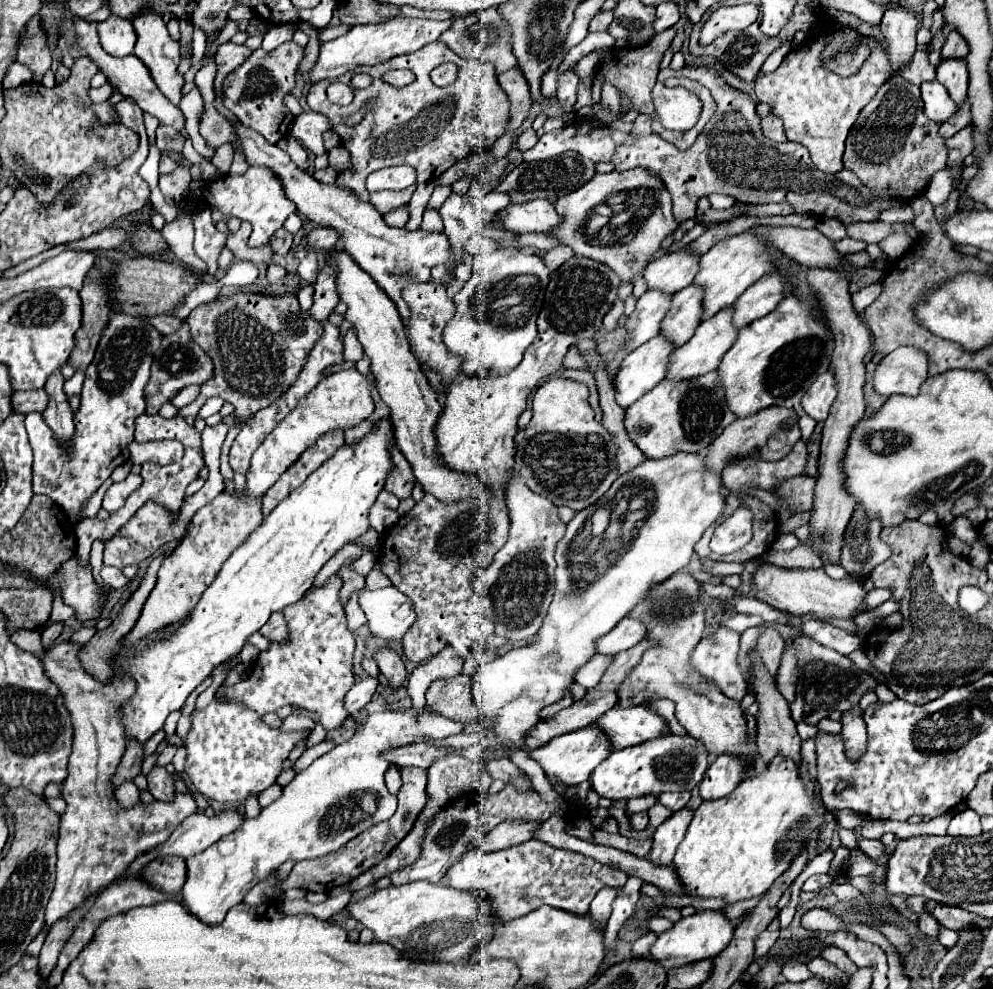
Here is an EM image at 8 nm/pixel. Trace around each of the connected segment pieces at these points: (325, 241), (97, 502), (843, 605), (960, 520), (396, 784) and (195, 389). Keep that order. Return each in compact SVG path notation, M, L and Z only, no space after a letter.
M317 227L307 235L307 243L315 249L335 249L341 245L341 233L331 227Z
M107 479L95 493L93 493L93 497L89 499L89 503L85 505L85 509L83 509L83 517L95 517L97 515L97 511L101 509L101 501L103 501L103 495L105 495L105 491L109 489L109 485L111 485L113 481L111 479Z
M761 563L759 569L753 575L753 589L755 599L797 615L815 613L819 619L827 617L839 617L839 619L853 619L855 609L861 607L865 589L861 581L855 581L851 577L847 579L831 579L821 569L783 569L771 563Z
M955 517L953 521L951 521L951 529L953 529L953 535L959 539L963 539L963 541L967 541L969 545L975 541L975 537L977 537L977 531L975 531L975 525L967 519L967 517Z
M389 765L389 769L387 769L387 773L385 773L385 783L387 783L387 789L393 793L393 795L397 795L397 791L399 791L399 787L401 787L401 769L397 767L397 765Z
M189 385L189 387L185 387L185 389L181 389L173 399L171 399L171 403L175 405L175 407L185 407L185 405L189 405L197 395L199 395L199 385Z

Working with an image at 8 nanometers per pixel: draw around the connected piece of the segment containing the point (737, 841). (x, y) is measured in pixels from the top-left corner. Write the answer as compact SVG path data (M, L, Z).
M775 755L775 759L773 759L765 769L757 771L753 777L743 779L743 783L739 783L731 795L721 797L719 801L703 801L703 803L699 805L699 809L695 811L693 821L691 821L687 833L685 833L685 839L683 839L683 841L679 843L679 847L677 847L673 865L675 865L677 873L679 873L681 883L685 885L685 889L687 889L687 893L689 893L691 897L723 897L723 899L727 899L729 903L735 903L735 901L741 901L741 899L747 899L747 897L757 897L757 895L765 893L765 891L775 883L775 879L777 879L779 875L783 875L783 873L791 867L793 859L795 859L803 849L807 849L811 843L815 843L815 839L819 837L819 833L821 833L821 829L823 829L823 825L825 825L825 815L827 815L827 807L823 805L823 801L821 801L821 799L817 797L817 793L815 793L815 781L813 781L813 779L803 779L803 763L801 763L801 765L795 765L789 757Z

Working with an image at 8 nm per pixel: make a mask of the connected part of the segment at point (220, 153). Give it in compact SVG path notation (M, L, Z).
M225 143L221 145L215 155L211 157L211 163L221 171L221 173L227 173L229 167L231 167L231 159L233 159L233 149L231 149L231 143Z

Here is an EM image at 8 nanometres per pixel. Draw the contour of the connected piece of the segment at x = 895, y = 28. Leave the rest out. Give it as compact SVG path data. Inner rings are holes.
M909 5L889 9L881 19L881 33L889 41L887 55L893 65L893 75L897 75L899 67L907 65L907 61L911 61L911 55L915 53L917 23L917 15Z

